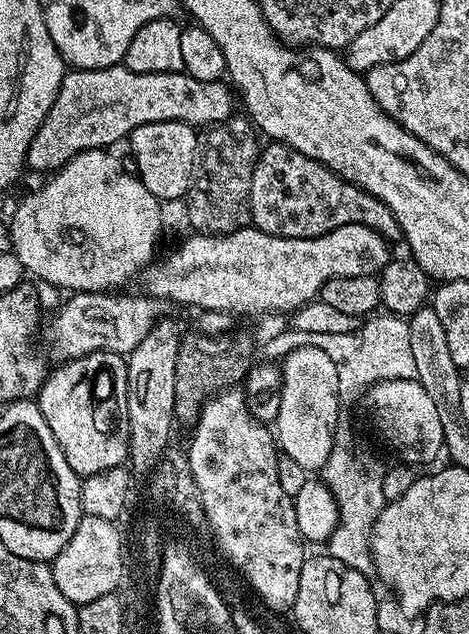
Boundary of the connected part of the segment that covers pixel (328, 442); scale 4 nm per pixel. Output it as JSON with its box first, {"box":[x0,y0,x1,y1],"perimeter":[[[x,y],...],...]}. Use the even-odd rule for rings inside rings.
{"box":[274,348,341,472],"perimeter":[[[320,348],[291,350],[281,361],[282,396],[274,423],[277,445],[283,455],[309,472],[321,471],[334,446],[334,430],[340,417],[338,396],[341,395],[338,370],[334,360]]]}

